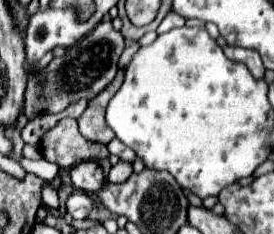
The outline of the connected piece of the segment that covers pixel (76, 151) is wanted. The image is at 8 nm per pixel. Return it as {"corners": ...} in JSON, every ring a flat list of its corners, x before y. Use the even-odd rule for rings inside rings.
{"corners":[[62,119,56,127,46,131,40,143,40,153,44,155,44,159,54,161,60,171,74,167,80,161,108,159,110,155,106,145,84,139,74,119]]}

